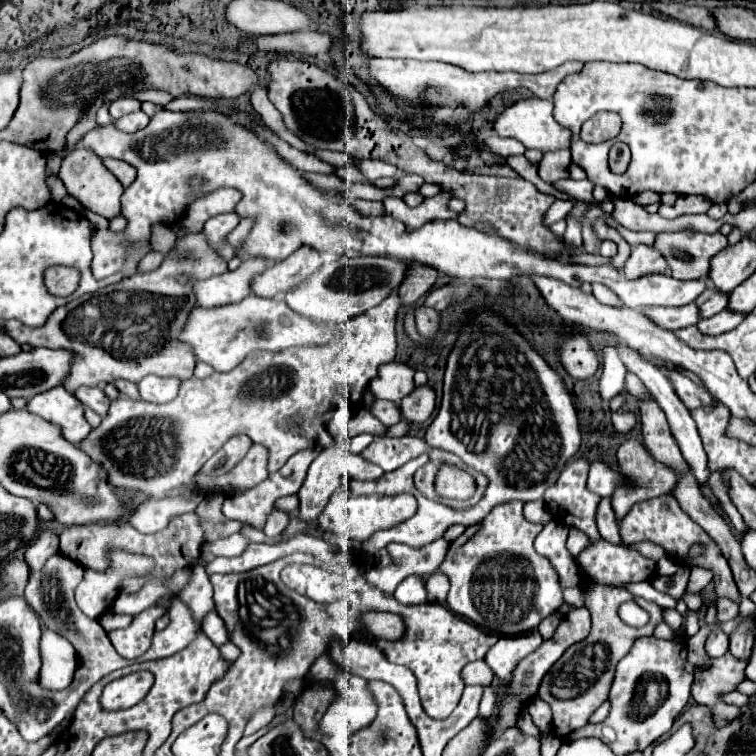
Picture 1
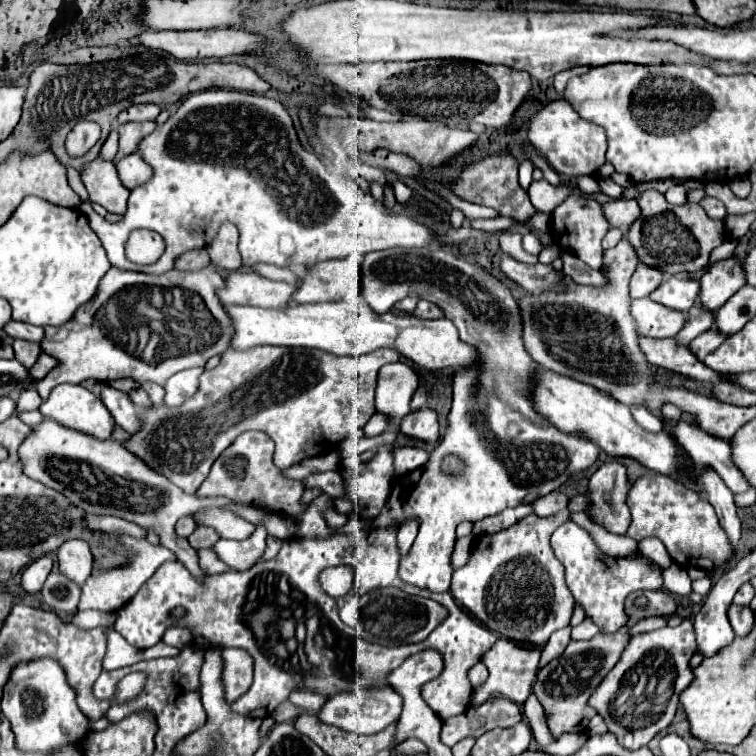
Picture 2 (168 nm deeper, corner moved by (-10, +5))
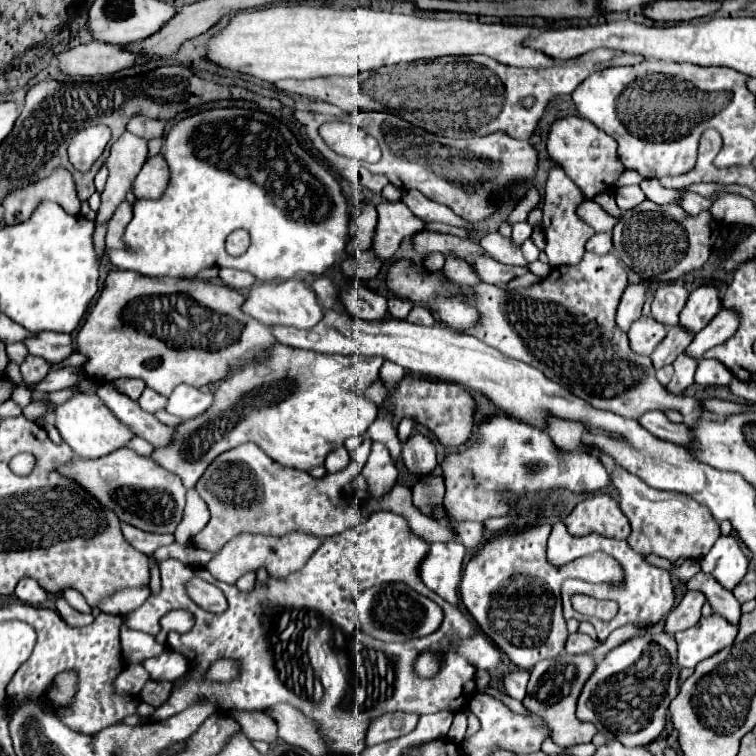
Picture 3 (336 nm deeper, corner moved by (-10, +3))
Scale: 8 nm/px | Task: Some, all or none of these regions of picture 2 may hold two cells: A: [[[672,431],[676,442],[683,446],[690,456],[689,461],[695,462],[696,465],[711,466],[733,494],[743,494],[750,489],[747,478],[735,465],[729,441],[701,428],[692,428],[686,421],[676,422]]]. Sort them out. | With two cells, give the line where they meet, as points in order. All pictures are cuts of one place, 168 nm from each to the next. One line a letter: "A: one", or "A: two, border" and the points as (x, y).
A: one

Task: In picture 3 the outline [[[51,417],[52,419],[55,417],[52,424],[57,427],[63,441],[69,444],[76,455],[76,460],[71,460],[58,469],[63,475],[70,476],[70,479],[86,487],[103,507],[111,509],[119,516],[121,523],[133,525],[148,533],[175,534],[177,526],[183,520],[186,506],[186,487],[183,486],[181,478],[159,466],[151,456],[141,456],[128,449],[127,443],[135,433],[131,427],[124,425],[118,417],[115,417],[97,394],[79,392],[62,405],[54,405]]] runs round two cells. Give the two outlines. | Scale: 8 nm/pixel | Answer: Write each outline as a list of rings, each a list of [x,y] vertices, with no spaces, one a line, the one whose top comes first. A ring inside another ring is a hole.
[[[79,392],[62,405],[54,405],[51,417],[55,417],[52,424],[59,430],[63,441],[69,444],[76,458],[80,459],[99,459],[110,455],[113,451],[126,447],[135,436],[131,427],[119,421],[95,393]]]
[[[123,447],[99,459],[76,458],[58,470],[86,487],[103,507],[119,516],[121,523],[133,525],[148,533],[175,534],[183,520],[186,487],[178,475],[166,471],[151,456],[141,456]]]

